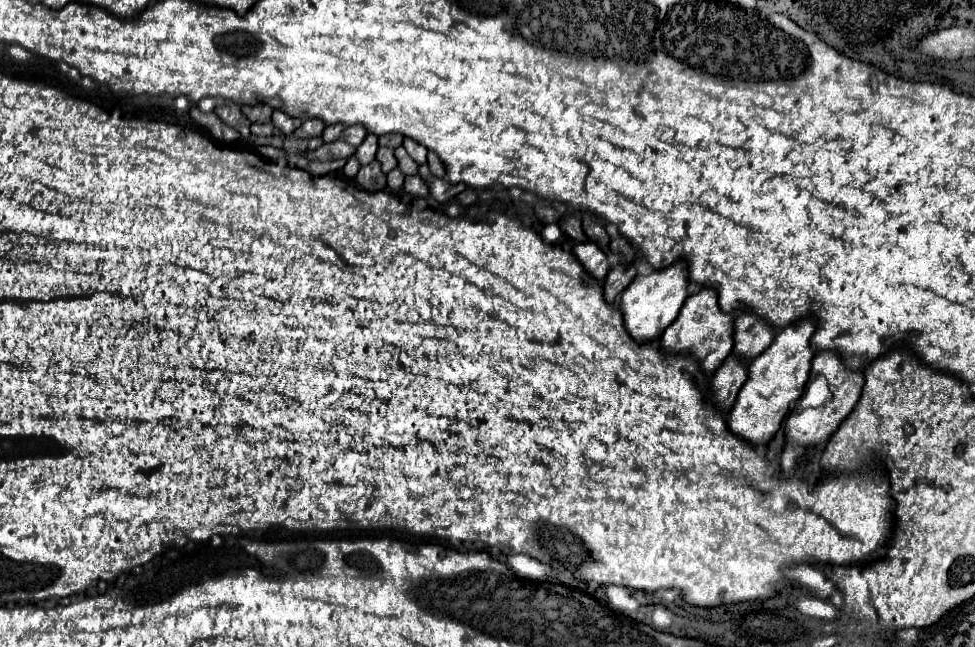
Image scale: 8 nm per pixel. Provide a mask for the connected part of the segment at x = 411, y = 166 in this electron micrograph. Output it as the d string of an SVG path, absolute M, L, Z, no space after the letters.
M399 146L399 148L395 148L395 158L399 160L399 170L405 174L405 176L415 176L417 174L417 164L415 164L415 160L411 160L409 156L407 156L407 152L403 152L403 146Z

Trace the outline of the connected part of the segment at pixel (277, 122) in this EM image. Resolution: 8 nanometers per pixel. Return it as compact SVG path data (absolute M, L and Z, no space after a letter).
M273 112L273 126L279 128L283 134L291 134L303 124L303 120L295 120L293 116L283 116L283 112Z

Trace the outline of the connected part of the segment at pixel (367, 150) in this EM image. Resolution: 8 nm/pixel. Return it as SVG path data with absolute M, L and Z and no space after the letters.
M367 136L363 140L363 144L357 148L355 156L357 156L359 164L365 166L365 164L369 164L369 162L375 160L375 152L377 152L377 136Z

